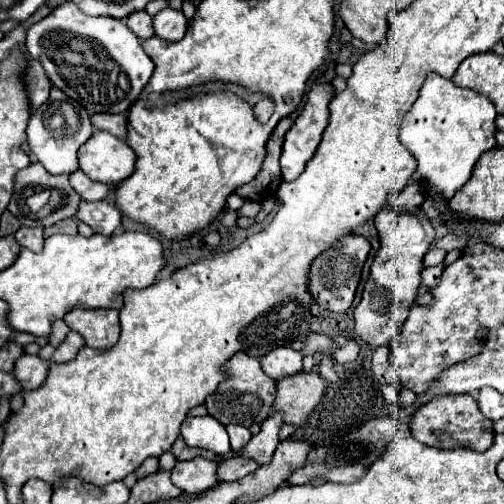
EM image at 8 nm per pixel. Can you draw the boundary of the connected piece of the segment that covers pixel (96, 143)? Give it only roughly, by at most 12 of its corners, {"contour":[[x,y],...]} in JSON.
{"contour":[[108,131],[78,151],[94,181],[118,185],[134,171],[130,145]]}

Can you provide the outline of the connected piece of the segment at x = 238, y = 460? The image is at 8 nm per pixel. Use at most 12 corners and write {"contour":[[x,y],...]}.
{"contour":[[230,455],[218,465],[220,481],[238,481],[260,465],[244,455]]}

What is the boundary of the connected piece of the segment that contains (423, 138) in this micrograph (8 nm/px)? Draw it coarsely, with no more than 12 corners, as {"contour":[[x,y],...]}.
{"contour":[[436,73],[400,139],[442,215],[496,147],[496,107]]}

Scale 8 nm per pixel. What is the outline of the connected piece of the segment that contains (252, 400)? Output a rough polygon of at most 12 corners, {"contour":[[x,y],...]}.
{"contour":[[236,353],[208,415],[250,427],[272,415],[276,381]]}

